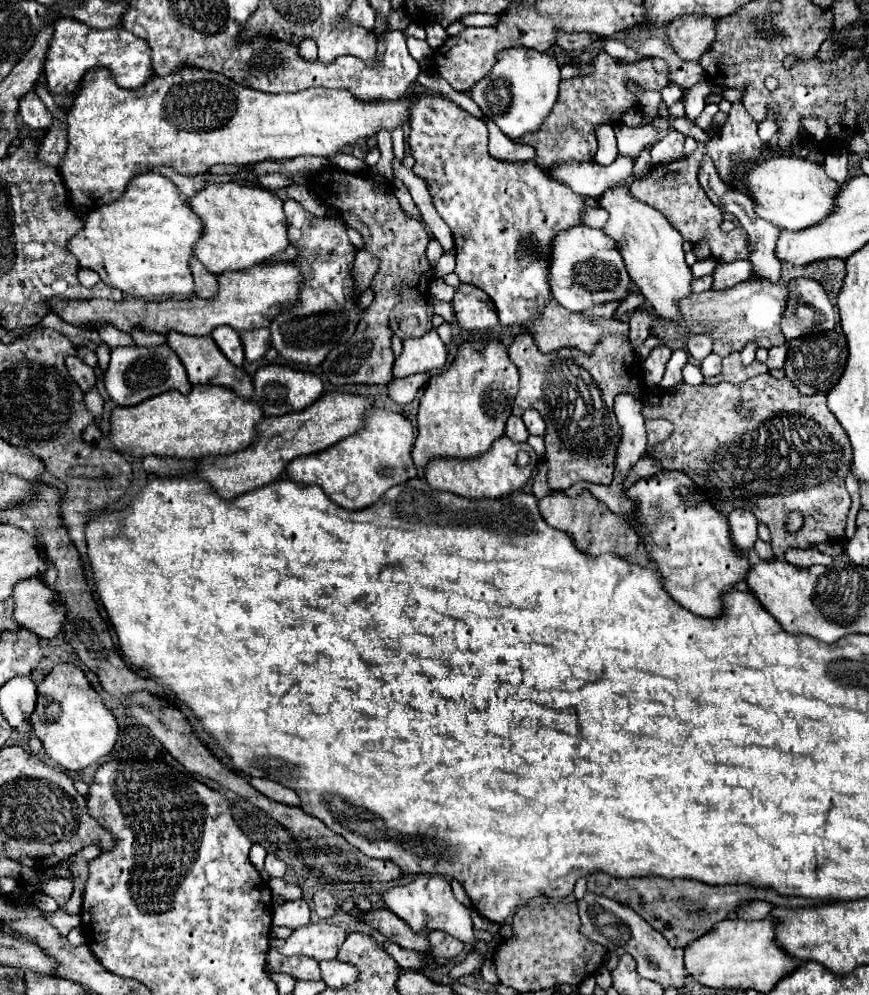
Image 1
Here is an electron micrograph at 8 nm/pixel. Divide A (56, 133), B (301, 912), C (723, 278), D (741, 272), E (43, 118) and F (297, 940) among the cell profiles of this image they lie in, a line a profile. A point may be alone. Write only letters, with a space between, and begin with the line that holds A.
A
B
C D
E
F

